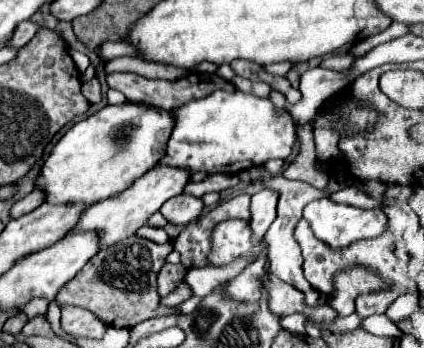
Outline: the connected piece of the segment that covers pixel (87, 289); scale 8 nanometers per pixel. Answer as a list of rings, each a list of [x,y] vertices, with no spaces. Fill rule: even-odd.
[[[138,235],[124,239],[122,243],[98,251],[86,267],[56,295],[58,305],[76,305],[92,311],[100,321],[110,327],[134,327],[146,319],[160,315],[178,315],[180,311],[170,311],[160,305],[160,295],[156,287],[156,275],[166,263],[168,253],[172,251],[170,243],[158,245]]]

